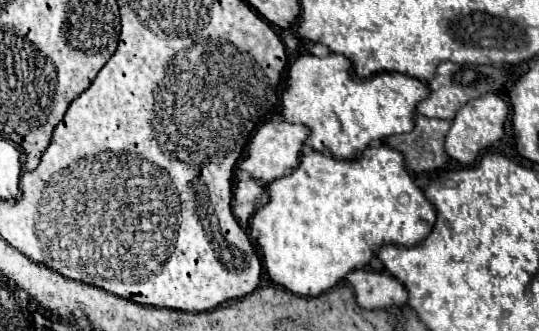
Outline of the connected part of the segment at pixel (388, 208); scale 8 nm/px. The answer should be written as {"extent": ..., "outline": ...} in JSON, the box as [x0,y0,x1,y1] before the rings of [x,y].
{"extent":[250,143,436,297],"outline":[[[382,143],[368,147],[356,161],[306,151],[294,173],[272,181],[266,189],[270,201],[254,213],[250,229],[258,231],[256,245],[262,251],[268,275],[288,291],[304,297],[318,297],[340,283],[350,271],[368,265],[382,245],[394,243],[408,247],[424,241],[436,223],[436,209],[426,199],[424,189],[416,185],[416,179],[406,167],[404,153]]]}

